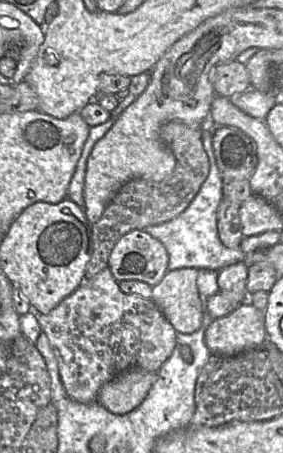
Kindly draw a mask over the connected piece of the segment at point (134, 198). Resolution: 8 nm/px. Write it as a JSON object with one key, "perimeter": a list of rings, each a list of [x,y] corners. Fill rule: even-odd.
{"perimeter":[[[174,120],[160,129],[160,137],[172,151],[176,165],[170,176],[160,182],[132,179],[121,186],[91,231],[91,256],[84,280],[88,280],[108,267],[109,256],[117,241],[134,230],[168,222],[181,214],[198,193],[206,180],[210,163],[202,141],[202,124],[187,124]]]}

